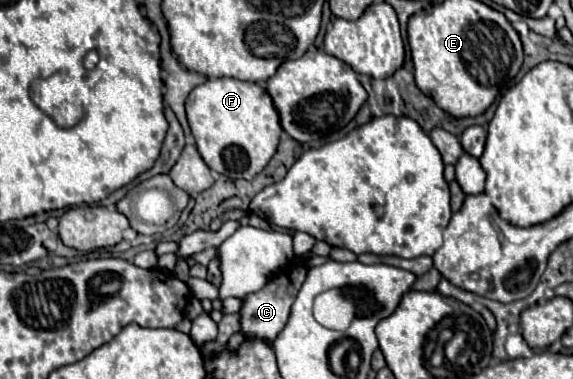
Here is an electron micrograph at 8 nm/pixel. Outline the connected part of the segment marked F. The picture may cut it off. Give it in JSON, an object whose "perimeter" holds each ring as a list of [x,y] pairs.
{"perimeter":[[[235,78],[207,80],[191,90],[189,98],[185,100],[185,108],[201,158],[211,170],[227,178],[251,180],[277,152],[281,136],[279,114],[267,90],[255,82]]]}

